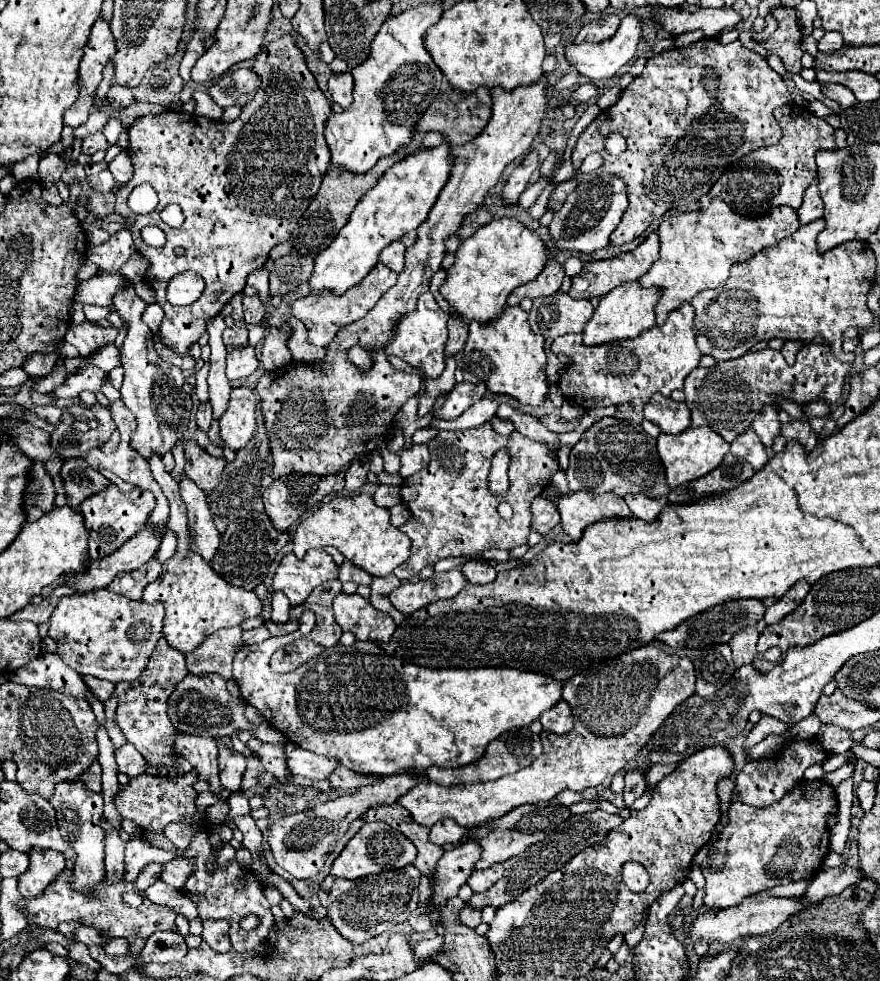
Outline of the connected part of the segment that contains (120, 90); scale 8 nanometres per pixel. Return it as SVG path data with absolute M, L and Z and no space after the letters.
M116 85L116 87L110 87L110 91L108 91L108 103L114 109L116 107L128 107L128 105L134 103L134 95L132 95L132 91L128 87Z

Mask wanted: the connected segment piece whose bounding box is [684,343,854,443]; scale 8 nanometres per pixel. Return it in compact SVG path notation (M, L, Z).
M818 343L804 345L798 351L792 367L786 365L780 351L770 347L764 351L746 353L738 359L716 363L712 367L698 367L684 381L686 405L692 411L690 425L708 425L728 443L732 443L752 425L754 415L758 415L762 407L772 405L780 409L778 397L794 401L796 405L810 405L814 401L834 405L840 399L844 391L844 379L852 369L852 365L838 361L828 345Z

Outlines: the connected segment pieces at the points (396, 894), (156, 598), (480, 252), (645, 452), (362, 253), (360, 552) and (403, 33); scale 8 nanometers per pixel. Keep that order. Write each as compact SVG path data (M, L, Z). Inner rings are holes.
M414 865L362 877L356 881L328 875L320 885L318 899L320 905L326 907L330 921L338 929L338 933L350 943L360 945L408 919L408 915L418 907L418 881L420 871Z
M172 523L172 529L178 533L178 547L172 559L162 565L160 577L144 589L146 603L162 603L166 609L164 629L162 635L166 637L168 645L180 653L194 651L206 637L214 631L224 627L240 625L248 617L256 617L262 613L262 603L254 591L240 591L230 587L226 581L220 579L218 573L210 567L210 563L202 561L196 553L184 549L180 551L180 529Z
M496 219L480 227L472 237L464 239L456 251L456 263L448 269L448 277L440 287L440 295L448 301L450 313L460 319L490 323L498 319L506 307L508 295L538 277L546 265L546 243L518 219Z
M604 417L594 423L580 439L580 443L570 451L570 467L566 469L570 491L592 491L592 493L616 493L624 497L628 493L644 493L646 497L662 497L668 495L670 489L666 485L666 475L662 469L662 461L656 451L656 439L648 437L640 431L638 425L618 419Z
M444 143L434 149L420 149L418 153L390 167L378 185L358 201L350 221L340 229L332 245L316 257L310 279L310 293L322 293L326 289L334 295L342 295L346 289L358 285L370 273L370 269L374 269L378 255L386 245L398 241L402 235L414 231L420 223L426 221L428 211L448 181L450 165L450 147Z
M356 495L356 497L336 497L330 503L322 505L316 513L306 517L296 525L294 531L294 555L304 557L310 549L324 549L328 545L336 547L352 565L364 569L372 577L386 577L410 557L410 539L400 533L398 527L390 525L388 509L376 507L372 495Z
M442 3L418 5L386 19L372 41L370 57L352 73L354 101L340 115L332 115L326 123L324 135L332 153L332 163L342 165L354 173L366 173L384 155L412 139L414 125L440 93L442 73L434 65L430 53L424 49L424 33L440 21Z

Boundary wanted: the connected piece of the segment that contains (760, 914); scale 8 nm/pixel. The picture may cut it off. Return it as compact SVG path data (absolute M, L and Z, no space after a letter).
M762 891L758 895L746 897L740 905L734 905L730 909L710 909L710 911L704 911L702 915L698 915L694 919L692 927L688 929L688 935L690 935L692 941L702 937L706 943L716 939L716 941L720 941L724 945L730 945L736 939L746 937L746 935L766 935L766 933L772 933L772 931L778 929L780 923L784 923L788 917L792 917L794 913L800 913L804 909L806 909L806 905L802 905L802 895L800 897L778 899L778 897L772 897L766 891Z

